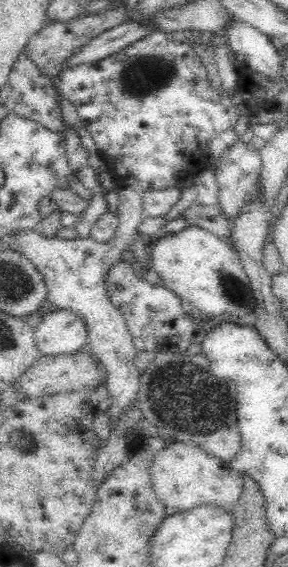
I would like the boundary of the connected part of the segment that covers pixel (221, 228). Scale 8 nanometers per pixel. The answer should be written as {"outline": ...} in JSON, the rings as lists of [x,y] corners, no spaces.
{"outline":[[[194,201],[182,216],[185,216],[190,226],[208,230],[218,239],[229,244],[227,240],[230,239],[232,222],[223,214],[218,205],[208,207]]]}

